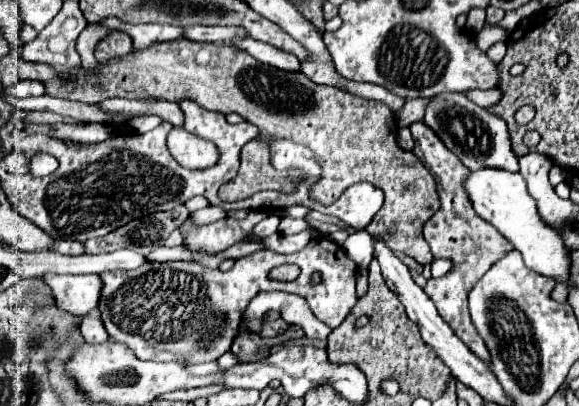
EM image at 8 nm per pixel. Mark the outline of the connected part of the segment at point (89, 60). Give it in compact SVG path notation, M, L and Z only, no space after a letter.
M89 24L89 26L79 34L79 38L77 38L77 50L79 50L79 56L81 56L83 68L91 70L91 68L97 64L97 60L95 60L95 56L93 56L93 48L95 48L95 44L97 44L105 34L109 34L109 28L103 28L103 26L97 26L97 24Z

